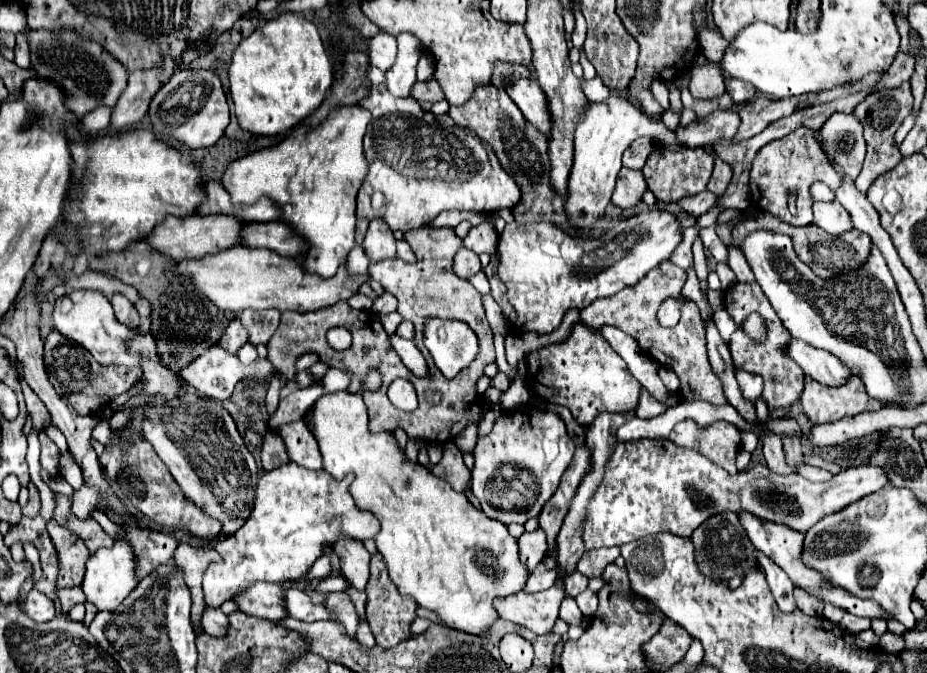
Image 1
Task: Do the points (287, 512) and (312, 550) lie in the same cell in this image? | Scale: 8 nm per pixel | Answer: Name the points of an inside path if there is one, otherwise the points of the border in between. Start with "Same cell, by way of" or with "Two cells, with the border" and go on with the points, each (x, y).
Same cell, by way of (305, 529)

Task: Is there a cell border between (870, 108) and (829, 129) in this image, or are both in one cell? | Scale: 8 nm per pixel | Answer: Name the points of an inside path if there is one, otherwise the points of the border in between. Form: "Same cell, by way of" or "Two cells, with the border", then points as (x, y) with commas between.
Two cells, with the border (854, 114), (854, 116), (862, 124)

